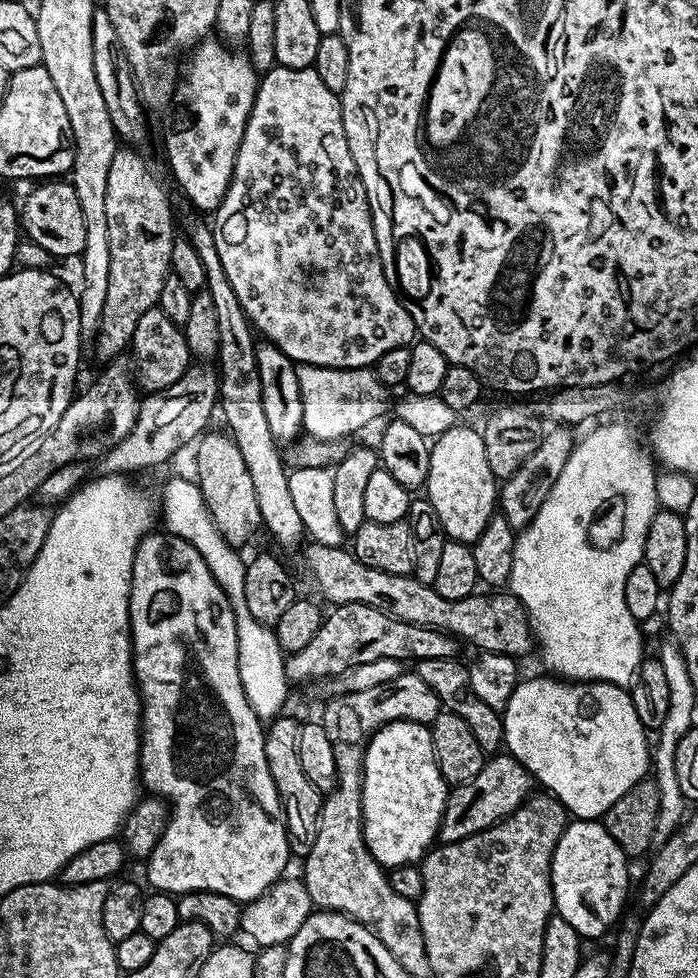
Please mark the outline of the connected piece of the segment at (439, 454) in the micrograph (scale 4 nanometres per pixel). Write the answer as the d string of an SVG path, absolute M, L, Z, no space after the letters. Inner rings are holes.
M455 426L435 437L430 445L426 499L434 506L438 522L442 522L445 537L471 546L498 508L498 478L486 462L483 435L477 429Z

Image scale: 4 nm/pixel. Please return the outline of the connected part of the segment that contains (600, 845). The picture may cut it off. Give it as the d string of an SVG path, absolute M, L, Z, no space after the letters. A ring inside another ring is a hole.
M573 819L560 835L552 855L552 903L555 915L566 918L581 938L604 936L617 927L628 896L629 857L610 838L603 823Z

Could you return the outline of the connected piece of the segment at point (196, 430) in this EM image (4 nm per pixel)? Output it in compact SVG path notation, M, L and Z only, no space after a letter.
M215 367L186 369L173 385L160 392L145 395L140 402L134 430L114 447L99 457L101 476L124 476L140 472L143 468L156 468L164 464L175 452L191 445L209 427L208 419L218 408L218 372Z

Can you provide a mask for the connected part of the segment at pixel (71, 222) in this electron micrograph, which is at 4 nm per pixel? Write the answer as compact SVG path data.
M52 178L36 186L25 198L24 205L21 203L18 208L23 235L27 239L29 236L42 251L52 256L79 257L86 246L86 222L82 218L82 206L78 206L78 194L74 186L60 178Z

